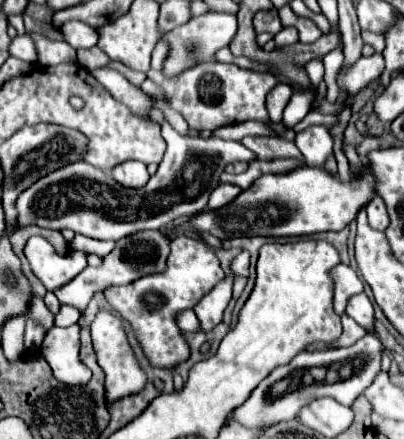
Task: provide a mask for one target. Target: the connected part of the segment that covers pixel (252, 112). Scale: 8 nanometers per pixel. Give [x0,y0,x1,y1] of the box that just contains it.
[150,64,294,140]

